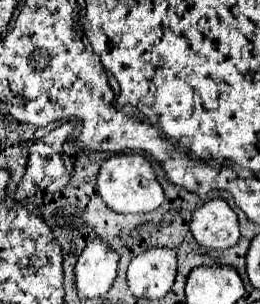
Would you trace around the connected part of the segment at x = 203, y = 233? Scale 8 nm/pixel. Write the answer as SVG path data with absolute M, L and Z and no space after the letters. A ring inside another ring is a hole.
M215 198L193 212L191 232L201 246L223 250L237 244L239 220L223 198Z

